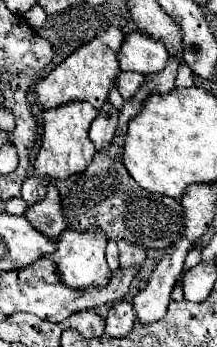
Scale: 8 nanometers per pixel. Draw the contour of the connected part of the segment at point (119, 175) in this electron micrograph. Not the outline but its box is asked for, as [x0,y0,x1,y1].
[51,58,185,250]

